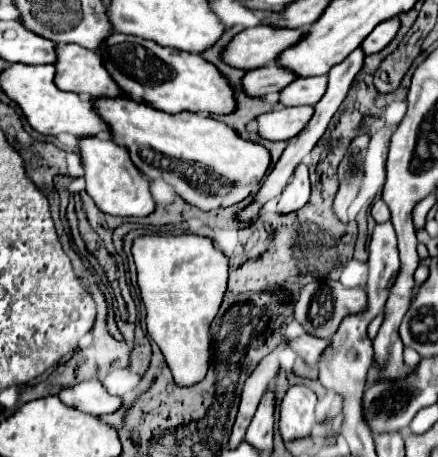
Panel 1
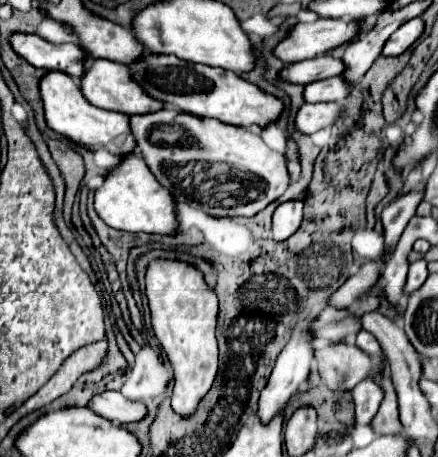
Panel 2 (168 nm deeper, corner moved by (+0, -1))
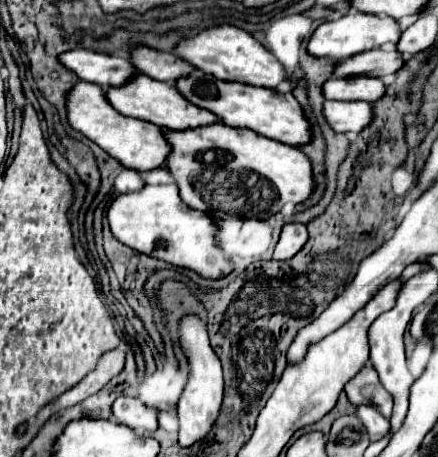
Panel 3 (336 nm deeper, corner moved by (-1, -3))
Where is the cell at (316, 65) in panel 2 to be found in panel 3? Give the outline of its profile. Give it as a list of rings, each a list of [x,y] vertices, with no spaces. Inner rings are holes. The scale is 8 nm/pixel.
[[[387,43],[387,47],[361,52],[349,60],[337,62],[335,76],[377,76],[377,78],[393,78],[397,70],[405,64],[403,54],[399,54],[395,44]]]

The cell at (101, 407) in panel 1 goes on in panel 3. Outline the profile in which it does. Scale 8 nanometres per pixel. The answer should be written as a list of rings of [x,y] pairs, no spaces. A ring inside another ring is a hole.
[[[121,396],[115,400],[113,418],[133,428],[135,432],[155,432],[159,428],[159,412],[129,396]]]

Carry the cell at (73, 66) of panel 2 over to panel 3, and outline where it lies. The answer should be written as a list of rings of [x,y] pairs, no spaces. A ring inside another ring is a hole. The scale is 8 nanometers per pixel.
[[[75,48],[61,54],[61,62],[69,70],[73,70],[81,80],[99,84],[101,88],[119,88],[123,86],[123,82],[129,82],[133,76],[139,74],[133,62],[121,56],[101,54],[85,48]]]

